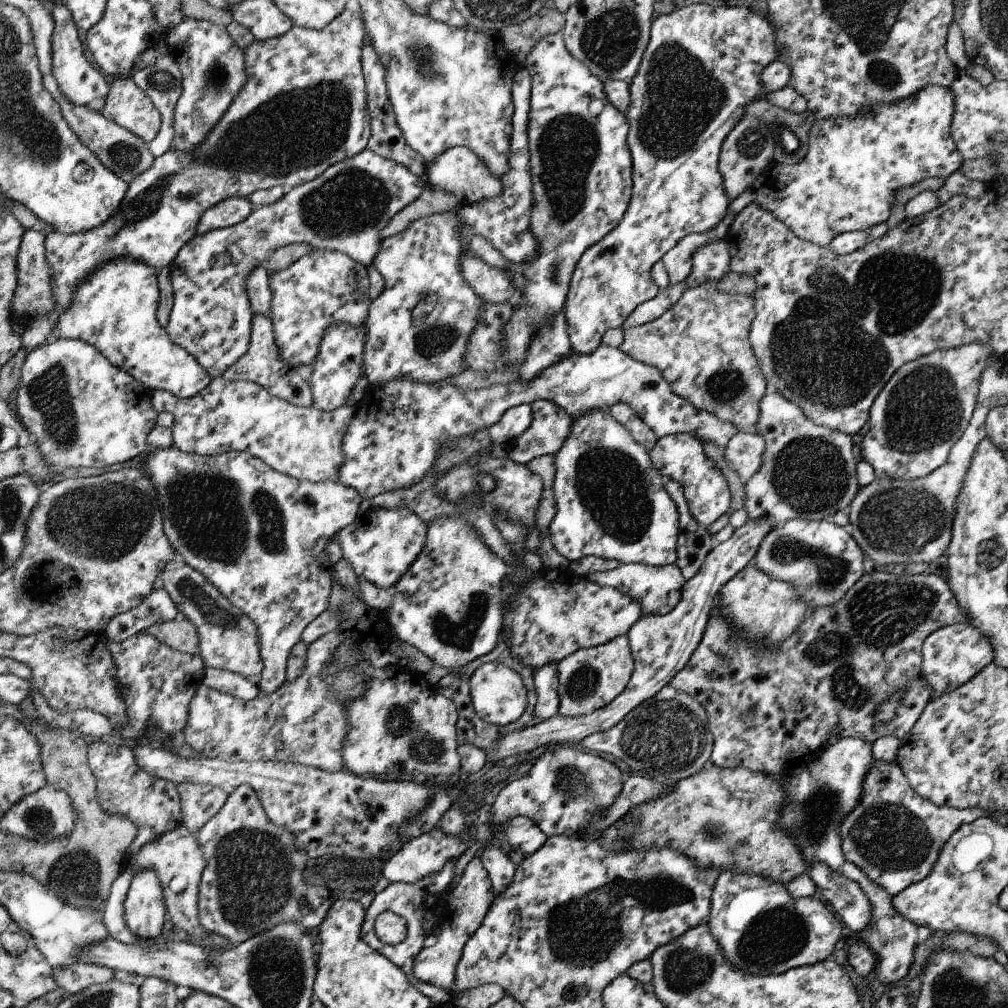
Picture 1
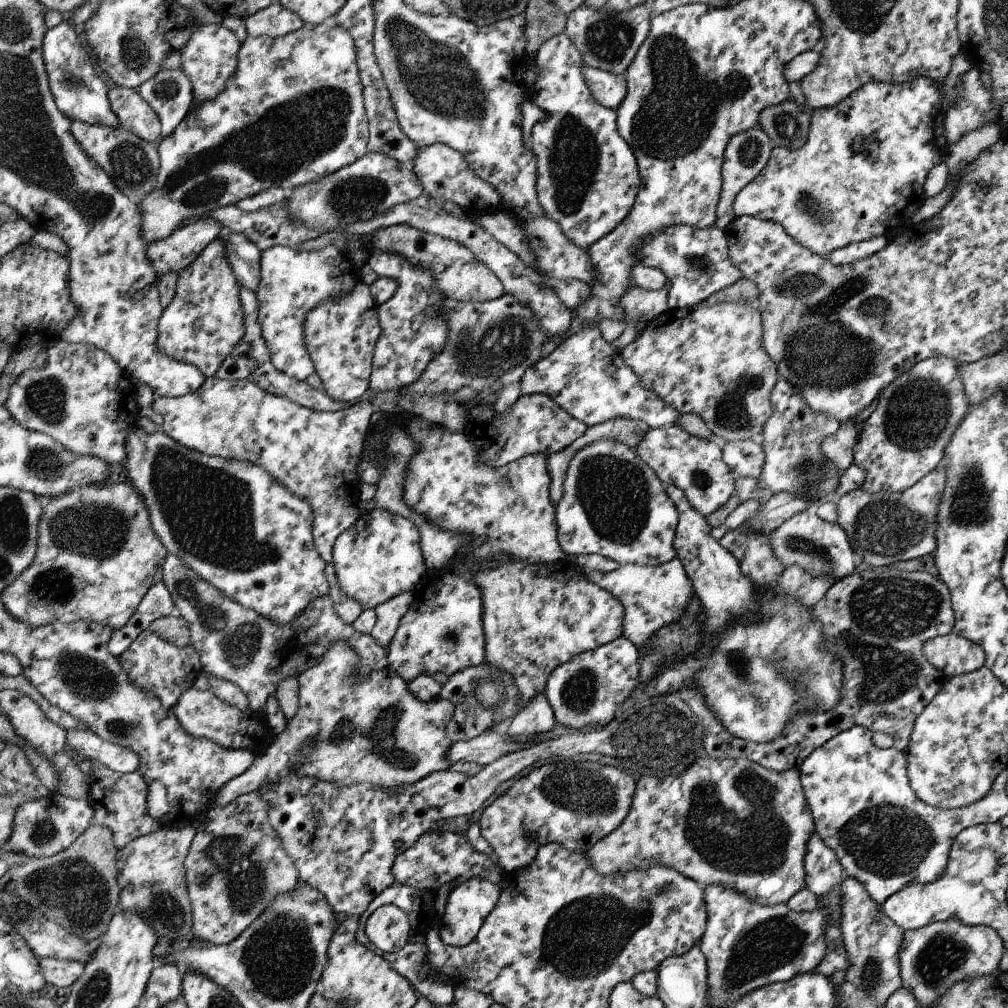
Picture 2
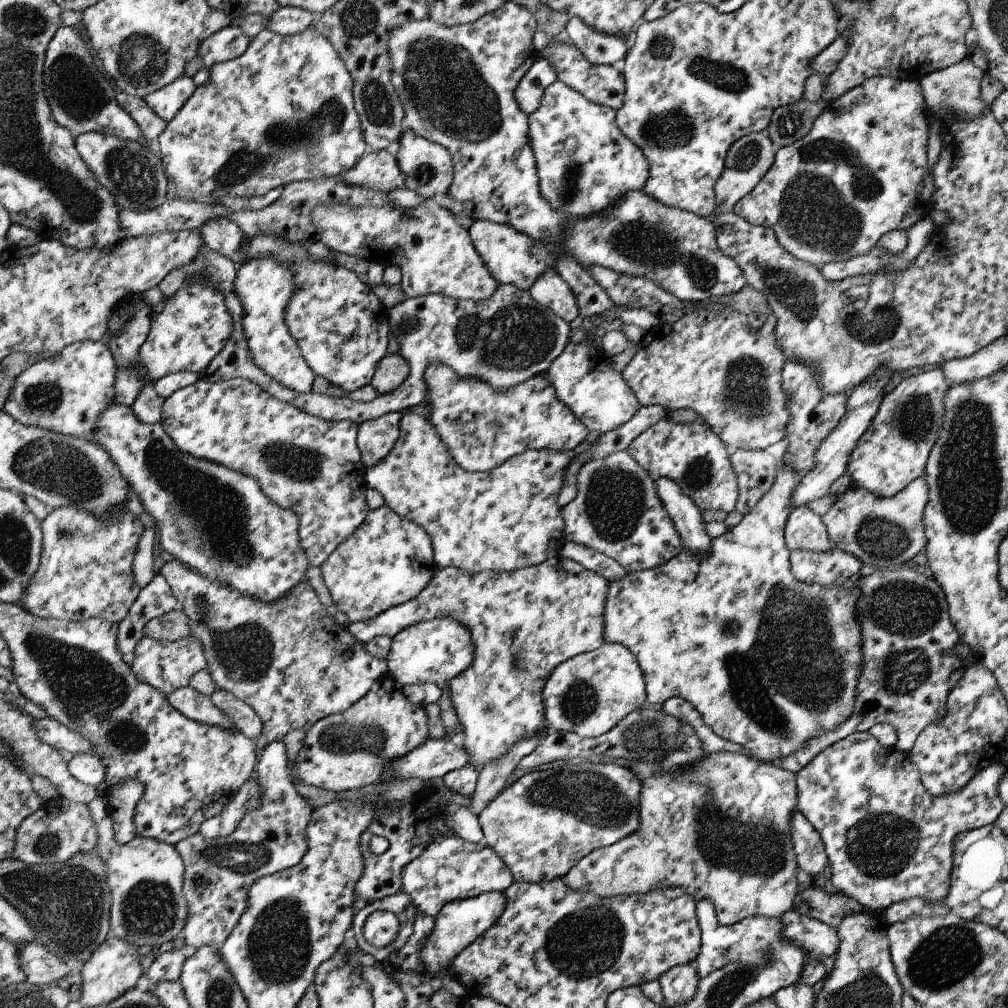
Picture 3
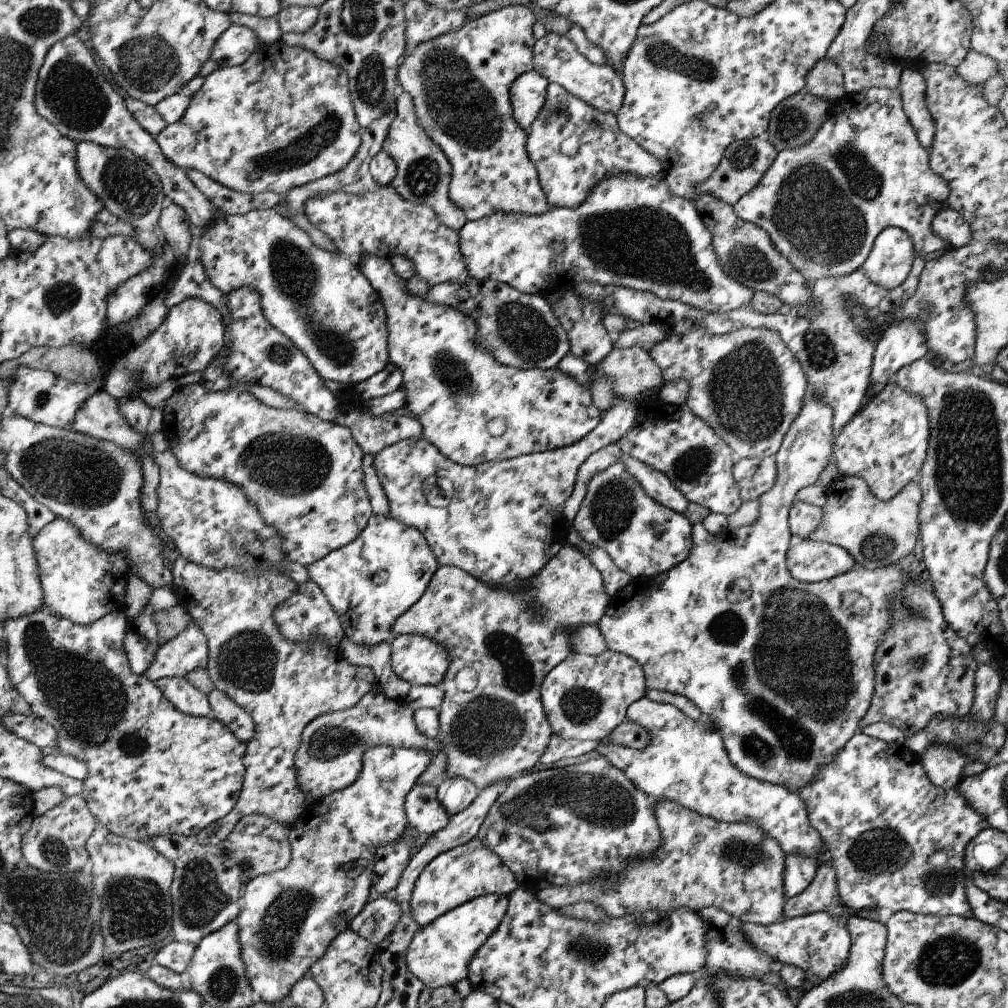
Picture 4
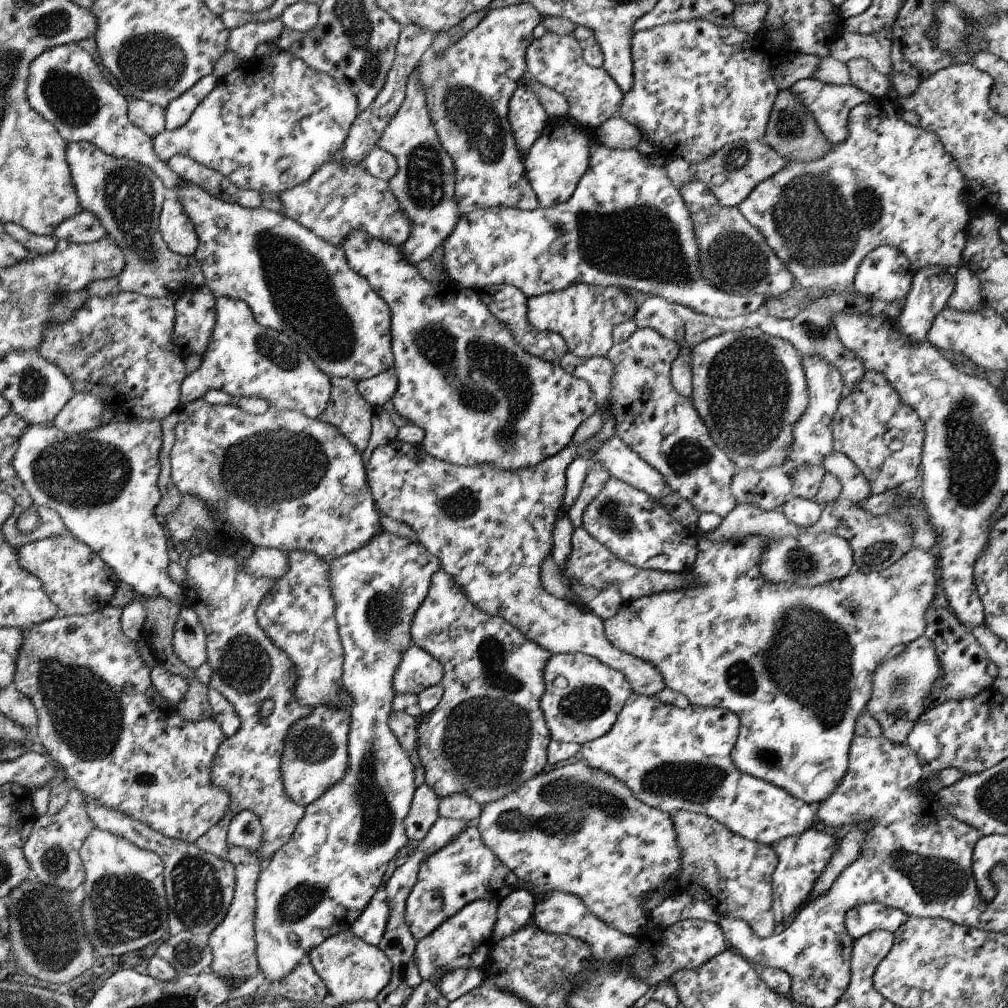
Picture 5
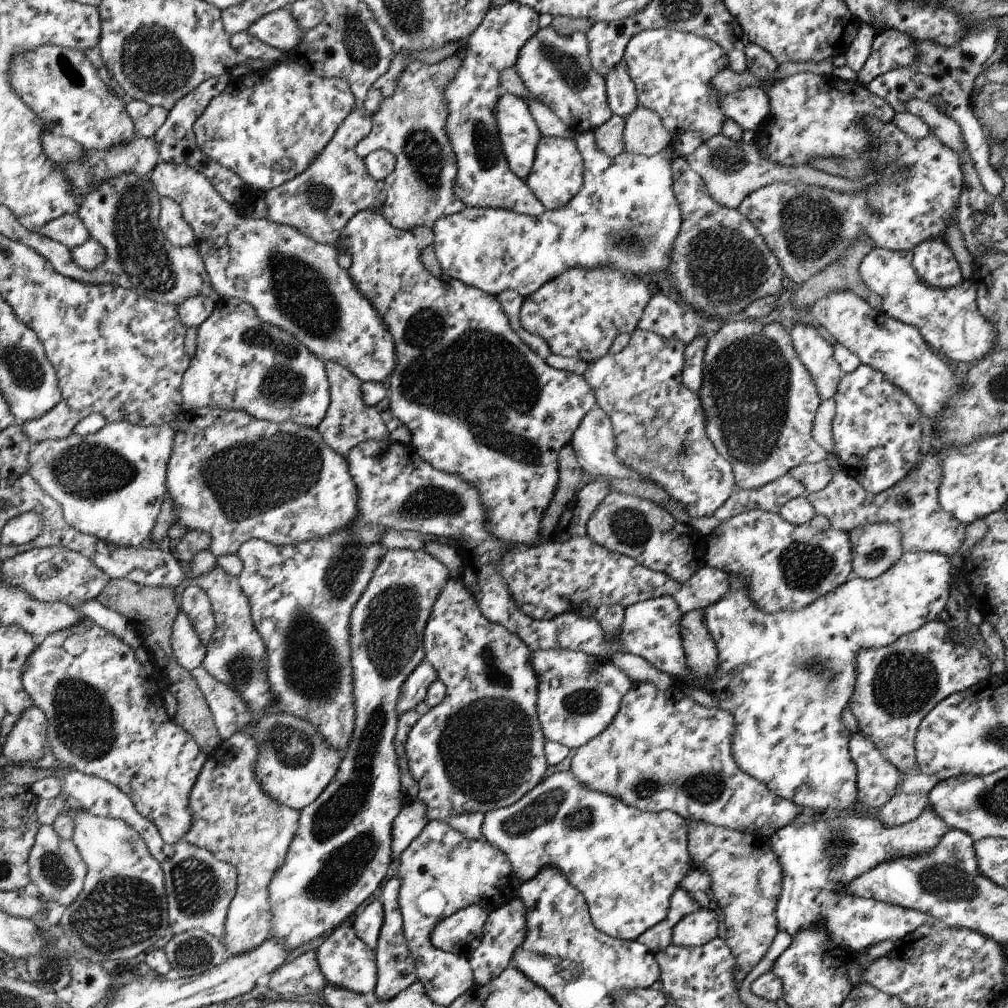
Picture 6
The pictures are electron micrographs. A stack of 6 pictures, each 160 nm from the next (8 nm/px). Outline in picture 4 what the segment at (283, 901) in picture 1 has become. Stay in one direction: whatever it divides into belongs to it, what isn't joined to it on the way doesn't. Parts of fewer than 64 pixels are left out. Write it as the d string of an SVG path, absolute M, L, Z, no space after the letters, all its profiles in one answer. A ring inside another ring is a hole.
M250 814L240 818L233 830L216 845L201 845L194 837L181 835L156 834L149 837L150 846L173 863L174 871L170 886L172 895L172 938L175 941L191 943L195 946L205 936L223 925L227 925L240 912L241 890L245 883L265 873L282 869L291 858L291 847L288 843L289 827L277 824L265 815Z

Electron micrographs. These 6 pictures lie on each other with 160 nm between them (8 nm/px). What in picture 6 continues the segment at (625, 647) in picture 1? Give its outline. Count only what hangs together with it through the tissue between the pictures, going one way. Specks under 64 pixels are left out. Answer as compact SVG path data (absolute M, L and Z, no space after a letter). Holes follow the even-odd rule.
M539 649L530 652L537 679L536 715L546 741L579 748L603 732L617 712L621 696L632 688L624 670L585 651Z

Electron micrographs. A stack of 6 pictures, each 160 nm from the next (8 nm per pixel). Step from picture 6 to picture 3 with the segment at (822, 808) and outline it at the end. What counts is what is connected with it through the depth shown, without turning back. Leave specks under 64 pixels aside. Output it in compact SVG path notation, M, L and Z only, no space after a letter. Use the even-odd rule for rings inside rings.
M779 463L771 486L762 494L755 506L747 514L742 515L741 520L732 529L727 528L723 534L711 539L708 553L694 555L683 550L661 566L627 573L623 578L608 584L604 606L604 642L619 643L636 655L636 661L644 675L644 695L647 705L658 707L671 697L679 697L687 703L692 703L692 707L701 715L702 721L718 736L744 748L751 759L761 763L771 763L776 759L788 757L801 750L808 741L843 725L854 712L858 678L862 670L862 630L857 616L860 588L852 583L844 586L804 583L798 581L789 571L789 549L784 542L784 526L792 508L790 497L802 478L803 474L791 465Z

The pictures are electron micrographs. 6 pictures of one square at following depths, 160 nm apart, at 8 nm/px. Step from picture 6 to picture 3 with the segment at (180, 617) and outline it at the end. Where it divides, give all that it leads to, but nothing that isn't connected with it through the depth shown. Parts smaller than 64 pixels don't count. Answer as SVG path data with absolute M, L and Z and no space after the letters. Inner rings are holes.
M191 634L176 641L158 641L143 636L134 646L133 654L130 666L136 679L149 683L165 696L169 696L175 689L187 687L191 678L207 665L201 642Z

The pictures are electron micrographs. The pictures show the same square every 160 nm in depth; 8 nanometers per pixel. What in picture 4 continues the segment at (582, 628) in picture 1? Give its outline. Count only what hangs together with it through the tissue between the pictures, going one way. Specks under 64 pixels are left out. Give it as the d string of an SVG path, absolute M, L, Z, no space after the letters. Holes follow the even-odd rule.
M565 545L555 557L549 560L546 565L536 574L535 577L526 581L521 589L517 591L506 591L499 587L490 587L488 584L482 583L480 580L473 578L473 575L467 574L464 570L449 565L440 565L437 570L431 575L427 588L423 591L421 598L407 612L401 614L397 621L393 624L392 638L395 636L412 634L427 637L432 639L434 643L441 645L448 654L447 672L443 674L443 683L440 685L442 689L442 701L437 708L438 716L438 736L436 739L439 745L439 751L445 754L445 770L444 777L461 777L469 782L472 782L478 791L495 785L500 781L510 780L513 774L521 774L532 770L535 762L538 762L542 753L548 746L551 740L552 729L548 722L547 715L543 712L543 707L540 701L540 684L545 678L545 675L556 664L563 661L569 653L573 652L568 643L568 638L573 629L579 625L597 624L598 620L604 616L605 609L608 604L608 596L605 594L603 585L603 576L600 571L594 566L593 562L579 550L571 545ZM461 668L469 668L473 670L475 678L475 688L470 692L463 693L457 690L453 678Z

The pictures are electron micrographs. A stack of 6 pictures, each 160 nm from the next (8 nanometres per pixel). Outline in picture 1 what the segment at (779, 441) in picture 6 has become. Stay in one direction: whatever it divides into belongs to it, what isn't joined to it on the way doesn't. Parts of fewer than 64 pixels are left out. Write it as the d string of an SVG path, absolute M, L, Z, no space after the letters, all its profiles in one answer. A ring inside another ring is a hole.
M715 281L685 289L677 302L674 302L659 318L638 327L623 331L621 352L633 360L656 368L670 391L680 399L686 400L696 410L702 410L717 417L718 421L732 424L737 431L747 432L749 426L759 418L759 402L763 400L767 383L761 366L752 351L748 332L754 317L751 296L722 293L716 289Z

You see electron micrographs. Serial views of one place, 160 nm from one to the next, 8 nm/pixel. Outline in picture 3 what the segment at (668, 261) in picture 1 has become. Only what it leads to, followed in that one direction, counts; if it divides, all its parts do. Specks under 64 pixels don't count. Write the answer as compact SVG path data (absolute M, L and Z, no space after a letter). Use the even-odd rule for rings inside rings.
M553 268L546 269L527 291L541 306L549 307L553 314L564 319L566 323L578 315L572 290Z

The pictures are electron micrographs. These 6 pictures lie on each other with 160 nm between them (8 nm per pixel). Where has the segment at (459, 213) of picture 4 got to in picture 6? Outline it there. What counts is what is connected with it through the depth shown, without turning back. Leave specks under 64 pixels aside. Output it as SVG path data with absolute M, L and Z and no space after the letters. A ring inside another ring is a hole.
M457 54L443 57L435 64L419 60L410 62L399 75L390 97L382 98L376 111L372 112L372 126L368 136L362 138L356 145L356 154L362 159L366 154L377 149L385 149L394 154L395 168L380 183L383 194L381 212L387 222L399 230L411 230L413 227L431 228L441 217L459 213L466 207L454 193L453 185L457 176L457 166L445 132L448 108L444 99L444 88L452 82L459 68L460 56Z

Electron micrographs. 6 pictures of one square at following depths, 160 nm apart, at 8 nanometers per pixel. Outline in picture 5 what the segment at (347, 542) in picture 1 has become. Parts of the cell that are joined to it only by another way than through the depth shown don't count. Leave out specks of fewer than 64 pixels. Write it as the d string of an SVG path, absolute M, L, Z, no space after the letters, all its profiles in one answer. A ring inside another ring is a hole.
M382 530L379 535L376 535L367 545L361 549L357 549L353 553L344 555L343 557L329 558L326 560L330 566L330 586L332 597L334 598L336 623L339 627L340 642L344 651L344 662L342 670L342 684L347 693L350 693L352 703L347 708L348 712L348 768L345 771L344 777L336 782L331 788L327 789L316 801L310 802L305 807L304 816L301 817L299 824L292 834L292 838L280 850L277 850L275 856L267 862L267 866L262 868L260 876L256 882L255 900L256 909L254 914L254 941L255 941L255 956L257 964L265 974L265 978L270 982L278 982L286 975L292 972L303 960L307 959L312 948L320 945L327 937L340 933L342 930L349 929L351 922L355 921L360 916L361 911L367 906L367 902L371 900L371 896L375 894L377 886L381 884L383 872L387 862L397 854L397 850L401 850L401 846L407 842L405 836L403 820L411 808L411 800L415 794L415 784L413 782L413 765L403 747L398 742L393 730L389 727L389 716L392 714L392 700L395 694L393 688L393 678L397 674L398 665L401 662L402 655L410 648L412 644L410 637L410 627L414 620L414 615L420 608L425 595L427 594L430 580L433 574L440 569L440 559L433 555L421 543L414 543L406 538L399 538L397 535L391 535Z

